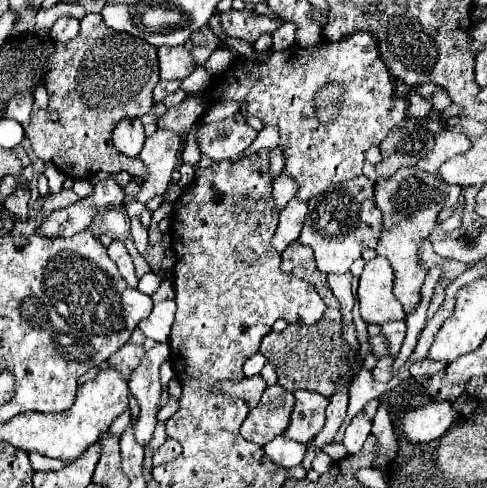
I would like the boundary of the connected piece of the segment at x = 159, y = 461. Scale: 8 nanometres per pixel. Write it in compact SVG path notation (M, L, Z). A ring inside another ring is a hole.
M168 438L166 444L161 446L152 456L153 466L160 466L164 464L164 462L170 462L170 460L178 458L180 452L182 452L182 446L180 446L174 438Z

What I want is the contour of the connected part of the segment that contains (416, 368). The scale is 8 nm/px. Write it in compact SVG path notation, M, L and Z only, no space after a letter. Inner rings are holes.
M422 360L422 362L416 362L410 366L410 374L414 378L426 378L426 376L432 376L440 370L444 370L448 366L448 362L436 362L436 360Z

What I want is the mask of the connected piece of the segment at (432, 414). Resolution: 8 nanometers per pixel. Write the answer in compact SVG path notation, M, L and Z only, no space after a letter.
M432 402L418 410L408 410L398 420L398 432L410 442L430 442L440 438L458 418L450 402Z

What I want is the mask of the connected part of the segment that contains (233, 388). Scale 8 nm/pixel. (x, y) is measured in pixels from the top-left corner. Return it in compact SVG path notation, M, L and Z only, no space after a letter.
M252 376L252 378L242 378L238 382L234 380L224 380L222 384L218 384L218 390L224 392L226 396L244 400L248 404L248 408L256 408L256 404L260 402L262 392L266 390L266 382L262 376Z

